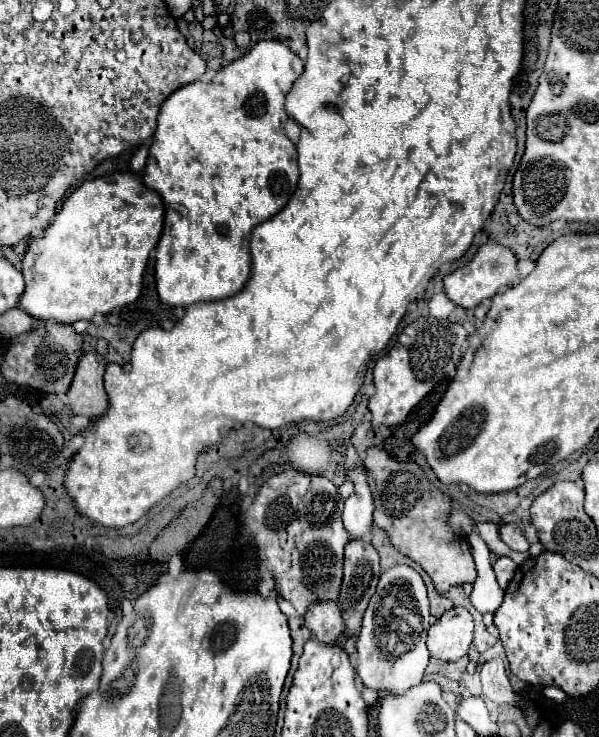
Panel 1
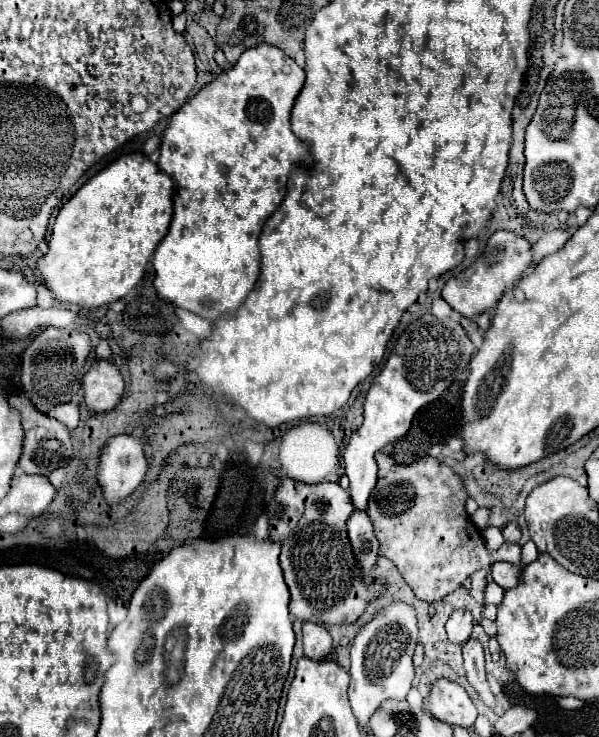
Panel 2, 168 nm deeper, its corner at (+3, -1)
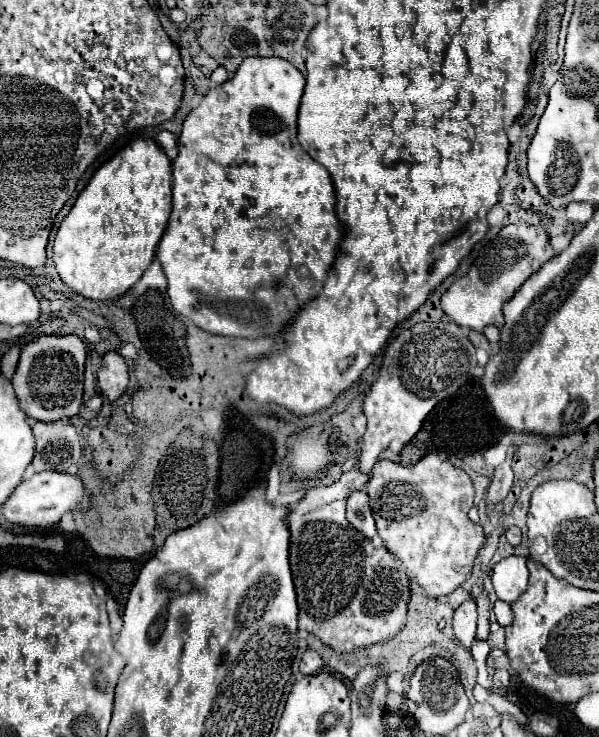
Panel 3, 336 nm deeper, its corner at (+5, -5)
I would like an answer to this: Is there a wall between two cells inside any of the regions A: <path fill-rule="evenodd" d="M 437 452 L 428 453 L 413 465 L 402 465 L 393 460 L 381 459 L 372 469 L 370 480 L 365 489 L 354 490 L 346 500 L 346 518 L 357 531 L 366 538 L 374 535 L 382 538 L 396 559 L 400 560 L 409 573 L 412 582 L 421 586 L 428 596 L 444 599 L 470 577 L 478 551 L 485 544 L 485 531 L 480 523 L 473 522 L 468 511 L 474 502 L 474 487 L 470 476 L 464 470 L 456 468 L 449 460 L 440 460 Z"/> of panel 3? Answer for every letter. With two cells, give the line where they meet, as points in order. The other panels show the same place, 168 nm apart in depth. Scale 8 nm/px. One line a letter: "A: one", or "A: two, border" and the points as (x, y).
A: two, border (365, 489), (371, 511), (377, 533)

